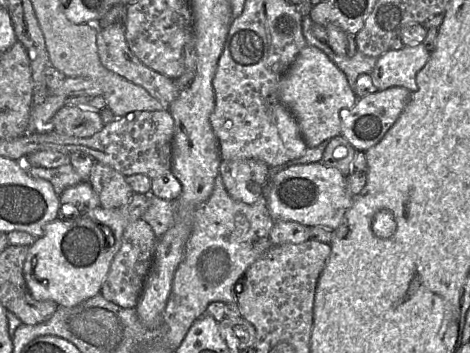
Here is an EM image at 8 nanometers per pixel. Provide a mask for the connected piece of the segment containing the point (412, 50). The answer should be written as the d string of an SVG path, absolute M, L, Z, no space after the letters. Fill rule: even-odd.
M423 43L404 45L399 50L389 49L377 58L369 75L378 91L398 86L415 92L418 89L416 75L430 55Z

